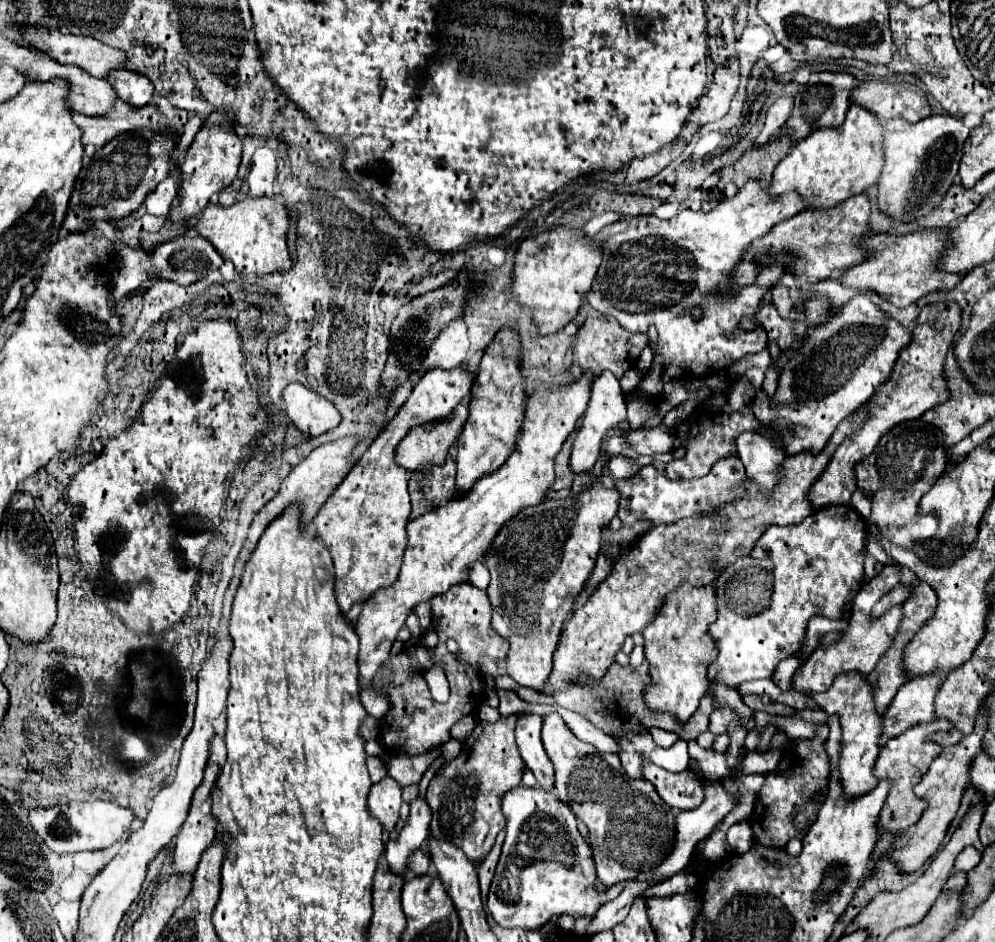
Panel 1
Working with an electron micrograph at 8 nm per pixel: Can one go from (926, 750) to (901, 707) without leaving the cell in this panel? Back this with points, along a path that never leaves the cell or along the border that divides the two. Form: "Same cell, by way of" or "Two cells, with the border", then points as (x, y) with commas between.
Two cells, with the border (882, 746), (885, 746), (889, 739), (902, 735), (907, 729), (914, 727), (917, 723), (934, 721), (935, 717)

